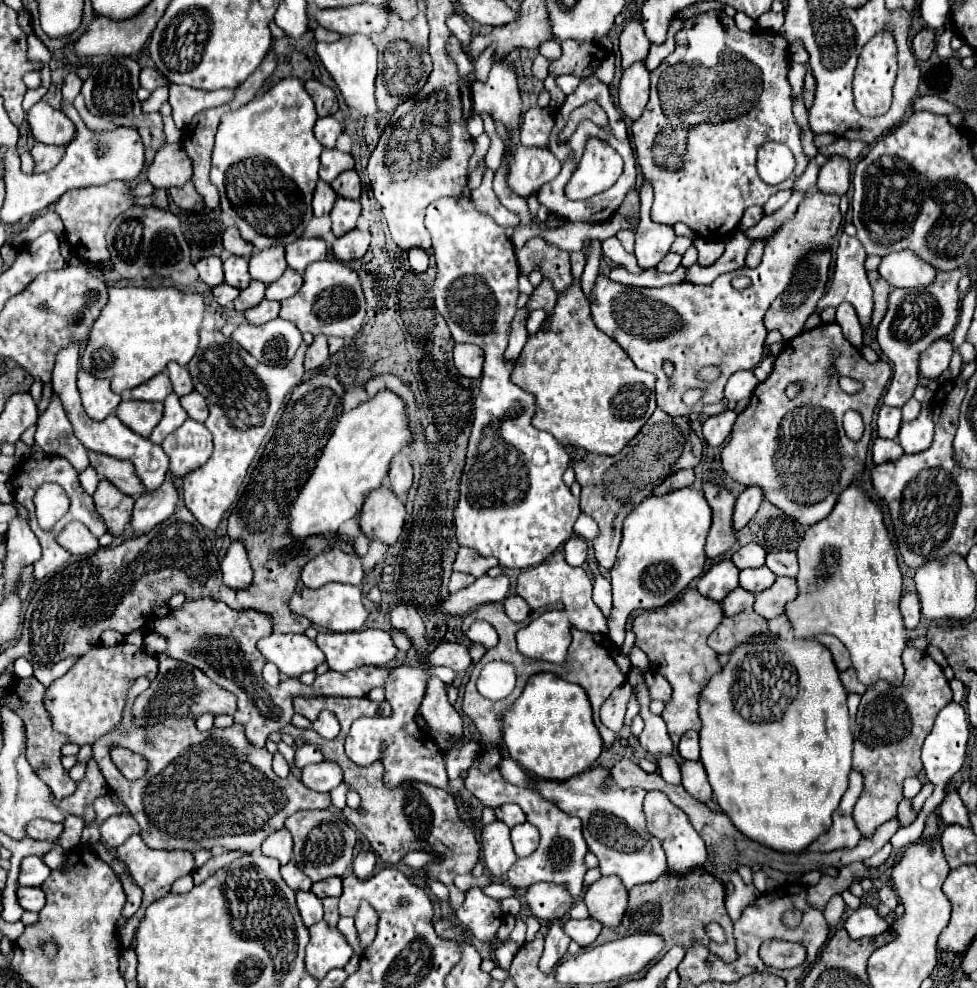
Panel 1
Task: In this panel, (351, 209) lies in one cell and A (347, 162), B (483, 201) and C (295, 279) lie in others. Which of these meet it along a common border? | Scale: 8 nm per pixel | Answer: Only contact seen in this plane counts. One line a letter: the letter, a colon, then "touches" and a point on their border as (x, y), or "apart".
A: apart
B: apart
C: apart

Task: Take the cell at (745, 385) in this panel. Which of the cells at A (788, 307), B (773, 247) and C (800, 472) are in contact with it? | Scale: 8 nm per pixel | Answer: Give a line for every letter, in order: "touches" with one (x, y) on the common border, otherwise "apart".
A: apart
B: touches (731, 376)
C: touches (753, 390)

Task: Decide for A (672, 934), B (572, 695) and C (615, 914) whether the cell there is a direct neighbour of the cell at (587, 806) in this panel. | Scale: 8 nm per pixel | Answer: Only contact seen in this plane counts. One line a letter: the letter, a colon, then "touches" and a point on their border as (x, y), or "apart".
A: touches (648, 882)
B: touches (562, 780)
C: touches (619, 877)

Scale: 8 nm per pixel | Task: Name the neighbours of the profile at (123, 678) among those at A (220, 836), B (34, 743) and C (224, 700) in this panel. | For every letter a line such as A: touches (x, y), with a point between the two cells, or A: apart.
A: touches (123, 708)
B: touches (50, 717)
C: touches (158, 668)

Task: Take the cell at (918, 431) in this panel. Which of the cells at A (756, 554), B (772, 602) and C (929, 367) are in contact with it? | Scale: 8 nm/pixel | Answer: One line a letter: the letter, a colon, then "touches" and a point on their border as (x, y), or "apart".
A: apart
B: apart
C: apart

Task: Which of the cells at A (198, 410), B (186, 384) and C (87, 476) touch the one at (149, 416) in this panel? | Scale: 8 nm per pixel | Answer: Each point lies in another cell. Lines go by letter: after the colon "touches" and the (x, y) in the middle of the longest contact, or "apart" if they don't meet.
A: apart
B: apart
C: apart

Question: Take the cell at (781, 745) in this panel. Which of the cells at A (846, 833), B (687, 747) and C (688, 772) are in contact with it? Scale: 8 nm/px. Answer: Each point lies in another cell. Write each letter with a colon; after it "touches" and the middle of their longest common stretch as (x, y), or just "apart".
A: touches (832, 813)
B: touches (699, 745)
C: touches (707, 777)

